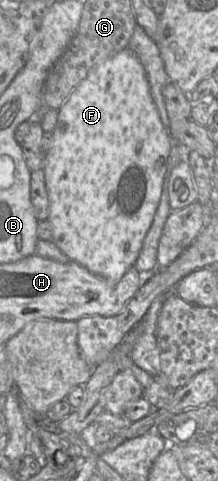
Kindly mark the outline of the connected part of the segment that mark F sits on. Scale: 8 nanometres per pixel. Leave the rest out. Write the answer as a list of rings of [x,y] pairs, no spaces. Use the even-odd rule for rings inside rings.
[[[129,48],[92,68],[58,110],[53,145],[46,153],[44,173],[49,198],[52,241],[90,272],[118,282],[134,266],[158,207],[172,138],[152,100],[146,71]]]

